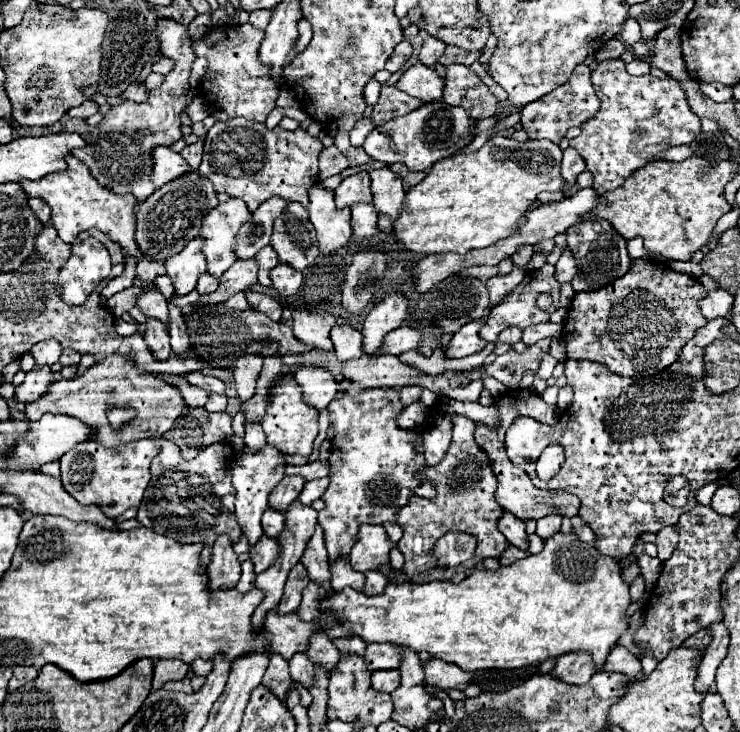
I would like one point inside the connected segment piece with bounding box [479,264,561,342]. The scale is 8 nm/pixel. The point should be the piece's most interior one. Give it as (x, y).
(518, 309)

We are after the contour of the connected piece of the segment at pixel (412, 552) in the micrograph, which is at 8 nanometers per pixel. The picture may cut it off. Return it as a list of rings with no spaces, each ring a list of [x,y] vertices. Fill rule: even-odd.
[[[455,416],[451,418],[453,424],[453,440],[449,446],[447,456],[443,458],[443,464],[439,468],[425,468],[423,476],[427,480],[433,480],[437,488],[435,500],[425,500],[419,496],[413,496],[405,508],[397,514],[397,524],[405,530],[403,538],[399,540],[397,548],[405,556],[403,572],[409,582],[425,582],[425,580],[449,580],[455,572],[465,572],[467,568],[473,568],[477,562],[489,558],[489,556],[501,556],[509,544],[505,542],[505,536],[497,528],[497,520],[503,514],[499,504],[495,502],[495,488],[497,480],[491,470],[489,458],[483,450],[479,450],[473,432],[475,422],[467,416]],[[447,532],[465,532],[477,538],[477,548],[471,560],[455,566],[455,568],[441,568],[441,574],[425,574],[433,572],[437,568],[437,562],[433,560],[433,548],[435,542],[445,536]]]

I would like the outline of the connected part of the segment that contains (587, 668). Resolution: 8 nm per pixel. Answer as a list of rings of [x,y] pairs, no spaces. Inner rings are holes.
[[[569,652],[557,658],[557,666],[553,668],[555,678],[567,684],[587,684],[591,676],[597,672],[597,666],[587,652]]]

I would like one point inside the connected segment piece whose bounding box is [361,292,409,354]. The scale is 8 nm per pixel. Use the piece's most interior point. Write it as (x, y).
(391, 312)

